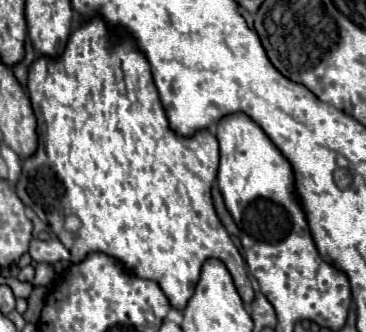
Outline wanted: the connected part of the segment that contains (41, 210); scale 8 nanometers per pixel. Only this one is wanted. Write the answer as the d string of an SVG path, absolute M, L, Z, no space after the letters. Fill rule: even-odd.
M99 17L91 19L87 23L81 23L79 29L75 29L71 33L69 43L65 47L65 53L59 59L39 57L31 65L27 89L29 89L31 105L33 105L33 111L35 111L35 117L37 117L37 133L39 133L41 141L39 141L37 153L21 163L21 179L17 181L17 193L23 199L23 203L31 211L35 211L37 217L41 221L45 221L51 227L51 231L61 239L61 243L69 249L71 263L81 263L89 253L105 253L105 255L113 257L115 261L119 261L127 273L131 273L135 277L141 277L141 279L155 281L161 287L161 291L165 293L165 297L169 299L169 305L173 309L177 309L177 311L183 311L185 305L187 305L187 301L195 293L195 285L199 283L199 275L201 275L203 263L207 259L219 259L229 269L229 273L231 273L231 277L235 281L235 287L237 287L237 293L241 295L241 299L245 303L253 301L255 293L253 293L247 269L245 269L245 261L243 261L239 249L233 245L229 233L221 225L221 221L219 221L219 217L217 217L217 213L213 209L213 201L211 201L211 185L213 185L213 181L217 177L217 167L219 167L219 143L211 135L211 131L207 131L207 129L197 131L193 137L177 137L169 129L165 111L163 111L159 95L157 95L157 89L155 89L155 85L151 81L149 63L143 57L143 53L139 53L139 49L135 47L133 41L125 39L121 33L119 35L111 35L109 29L107 29L107 25L105 25L105 21L99 19ZM71 213L77 215L83 221L83 227L79 231L75 231L75 233L67 233L63 229L63 219L67 215L71 215Z

